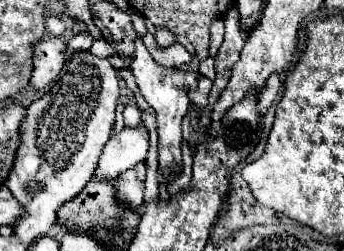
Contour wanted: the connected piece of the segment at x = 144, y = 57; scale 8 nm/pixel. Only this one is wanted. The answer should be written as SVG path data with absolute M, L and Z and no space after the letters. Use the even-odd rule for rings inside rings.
M136 39L136 57L130 63L130 69L134 73L136 85L140 89L140 95L146 99L146 103L156 111L158 117L158 165L160 165L160 173L164 175L164 183L170 183L170 175L172 173L180 173L180 163L182 163L182 133L180 133L180 123L182 117L186 115L190 101L188 101L188 91L196 87L196 79L200 77L200 73L182 73L176 69L166 69L160 67L150 53L146 51L146 47L142 45L142 39Z

